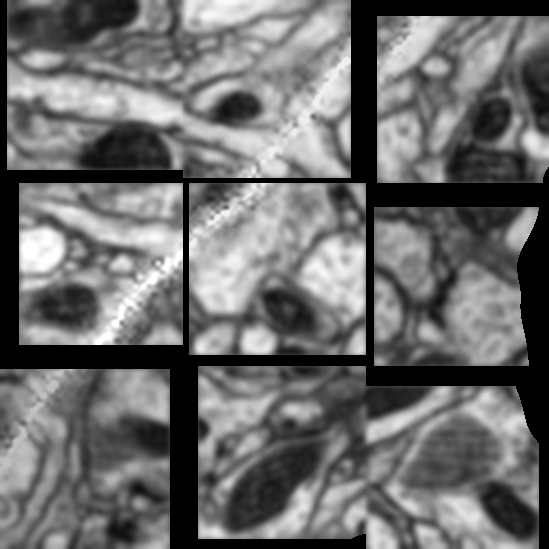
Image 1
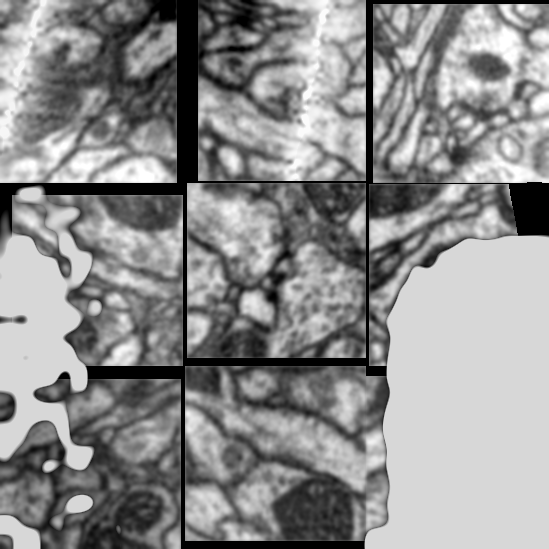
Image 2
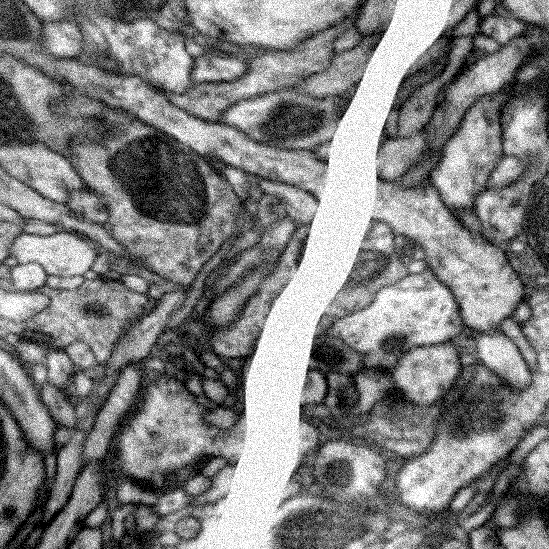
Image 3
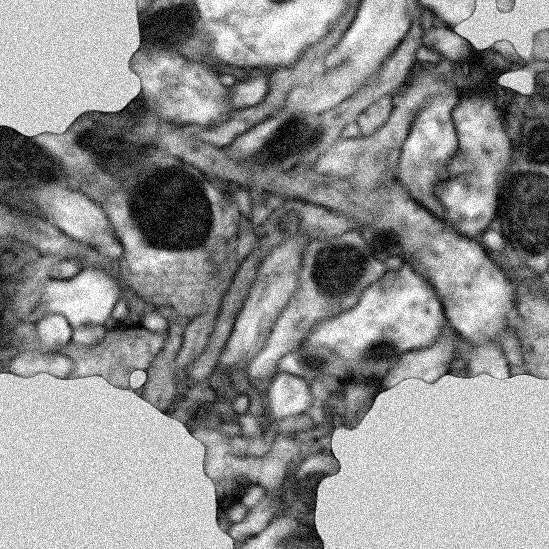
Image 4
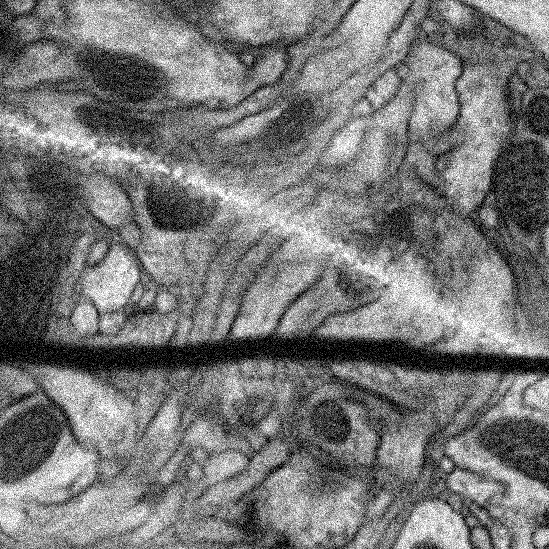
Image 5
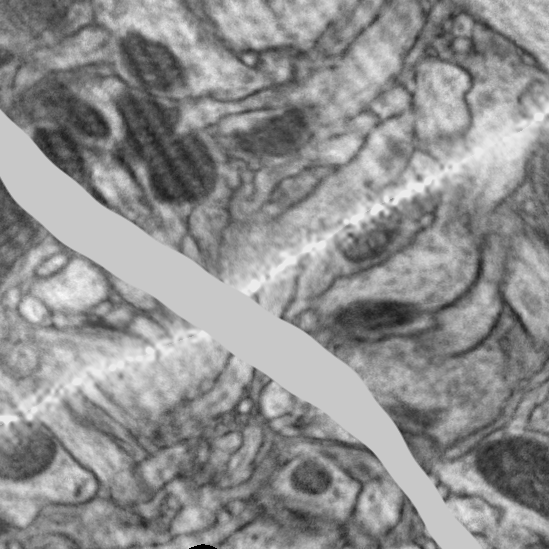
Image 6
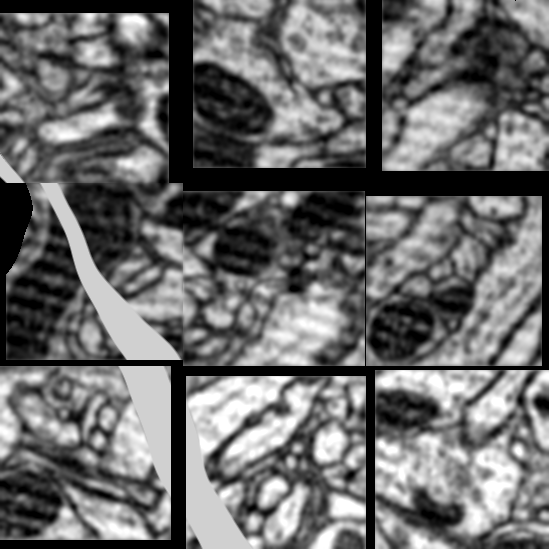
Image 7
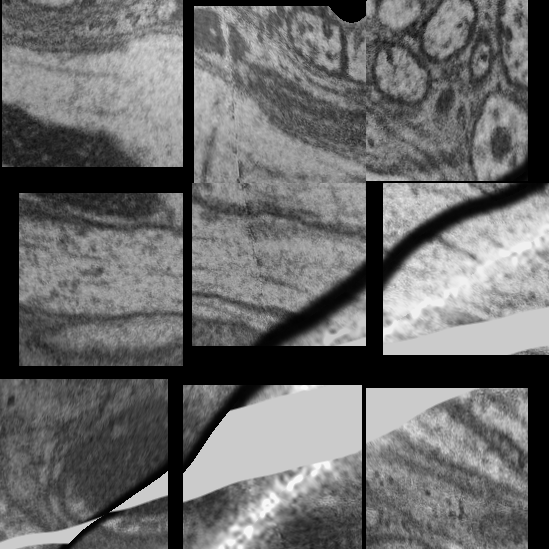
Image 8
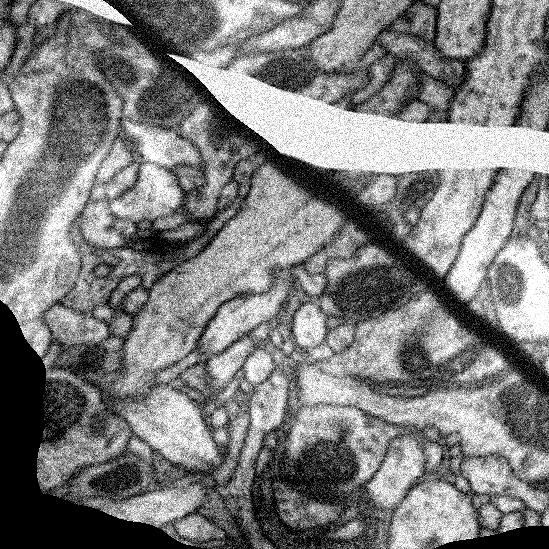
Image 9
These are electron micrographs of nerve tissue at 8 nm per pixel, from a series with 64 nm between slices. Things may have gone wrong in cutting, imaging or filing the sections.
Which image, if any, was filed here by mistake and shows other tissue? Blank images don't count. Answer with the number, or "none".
8

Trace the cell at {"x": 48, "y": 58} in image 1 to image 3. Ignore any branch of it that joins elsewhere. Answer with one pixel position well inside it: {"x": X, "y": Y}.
{"x": 65, "y": 40}

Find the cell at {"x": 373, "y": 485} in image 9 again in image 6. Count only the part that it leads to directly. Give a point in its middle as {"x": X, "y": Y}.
{"x": 380, "y": 508}

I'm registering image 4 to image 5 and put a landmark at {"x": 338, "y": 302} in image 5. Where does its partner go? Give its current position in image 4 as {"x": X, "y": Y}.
{"x": 321, "y": 307}

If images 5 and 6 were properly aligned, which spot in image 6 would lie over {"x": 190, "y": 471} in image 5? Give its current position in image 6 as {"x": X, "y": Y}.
{"x": 164, "y": 516}

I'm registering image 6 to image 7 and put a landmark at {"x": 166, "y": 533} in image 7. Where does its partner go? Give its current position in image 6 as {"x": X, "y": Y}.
{"x": 167, "y": 486}

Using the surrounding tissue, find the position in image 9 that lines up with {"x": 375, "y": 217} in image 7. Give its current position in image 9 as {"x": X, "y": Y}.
{"x": 342, "y": 74}

